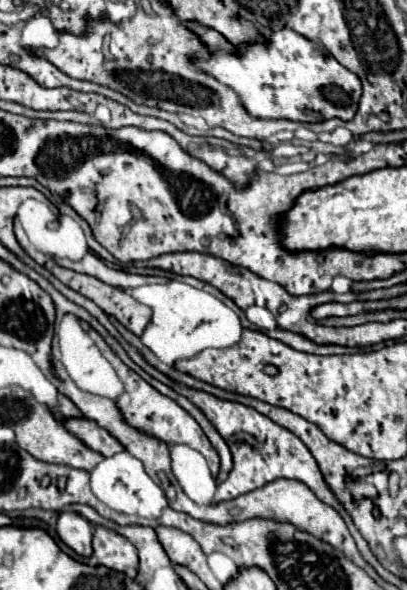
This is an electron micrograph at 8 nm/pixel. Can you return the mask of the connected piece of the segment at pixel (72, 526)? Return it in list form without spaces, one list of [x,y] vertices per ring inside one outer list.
[[[61,512],[59,520],[57,520],[57,534],[79,556],[93,554],[93,548],[91,548],[93,526],[83,516],[79,516],[75,512]]]

